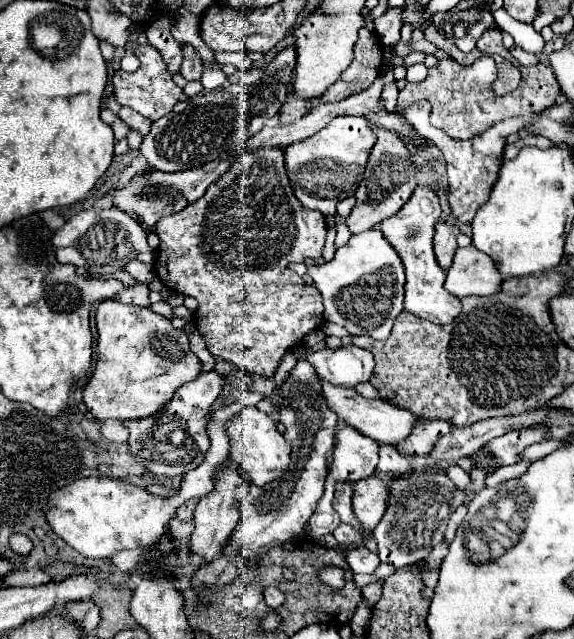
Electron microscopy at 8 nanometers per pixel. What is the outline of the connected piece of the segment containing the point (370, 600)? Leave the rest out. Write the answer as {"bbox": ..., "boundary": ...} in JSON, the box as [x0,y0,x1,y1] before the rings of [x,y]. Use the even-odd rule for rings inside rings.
{"bbox":[362,581,382,609],"boundary":[[[382,581],[368,583],[368,585],[362,589],[362,597],[364,597],[368,609],[372,609],[372,605],[380,599],[380,593],[382,593]]]}

